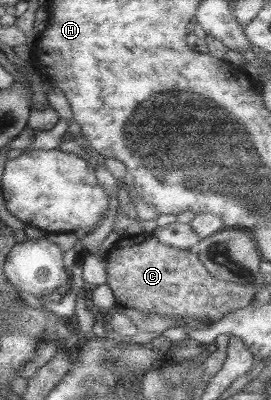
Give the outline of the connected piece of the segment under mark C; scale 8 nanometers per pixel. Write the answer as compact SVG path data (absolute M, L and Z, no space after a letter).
M143 234L117 240L108 250L108 255L109 261L105 264L105 283L111 289L115 304L134 308L142 313L153 312L170 319L181 317L185 318L186 324L191 324L194 319L215 323L221 316L230 311L248 307L255 293L252 285L237 285L236 283L232 284L214 279L196 258L196 253L193 250L166 246L160 241Z

